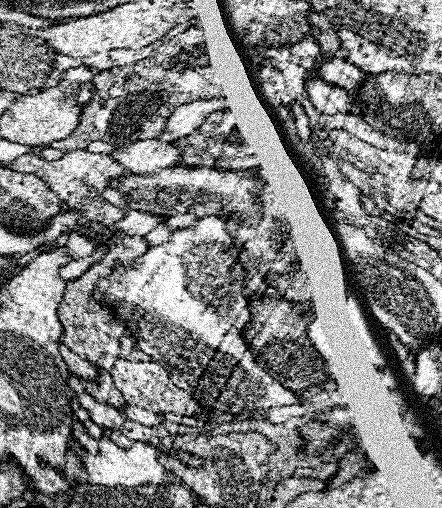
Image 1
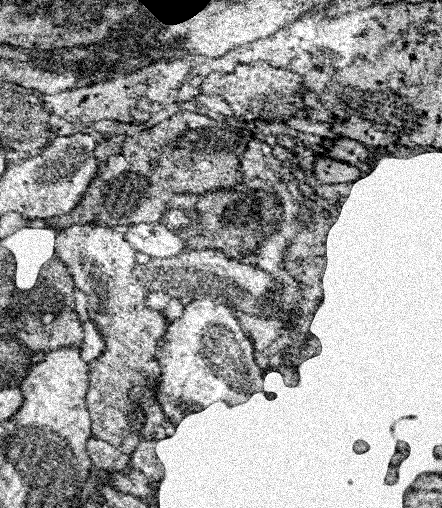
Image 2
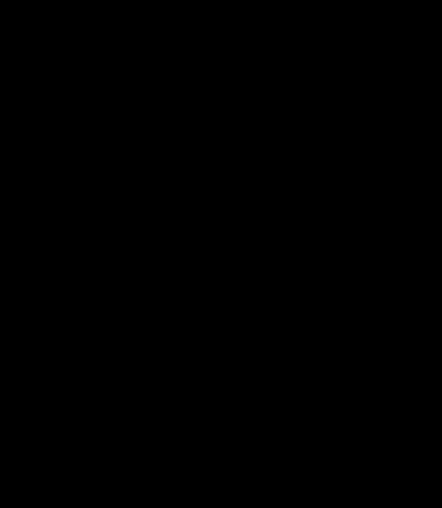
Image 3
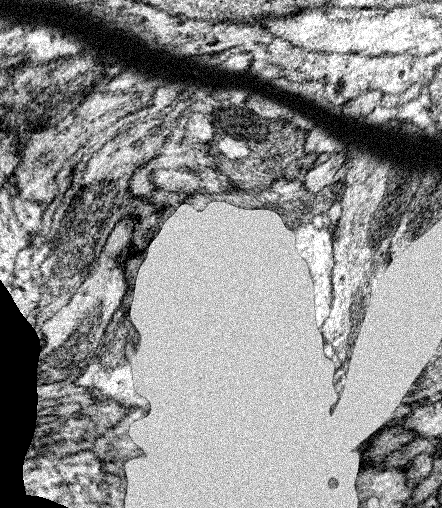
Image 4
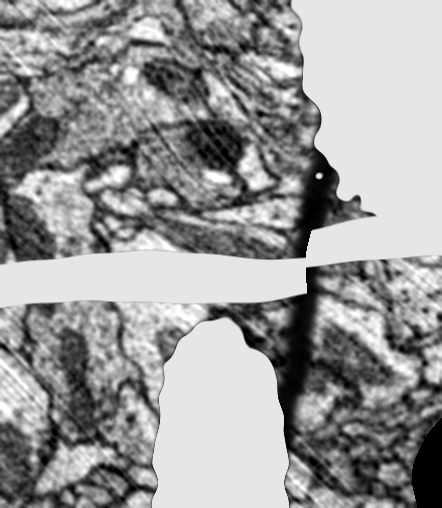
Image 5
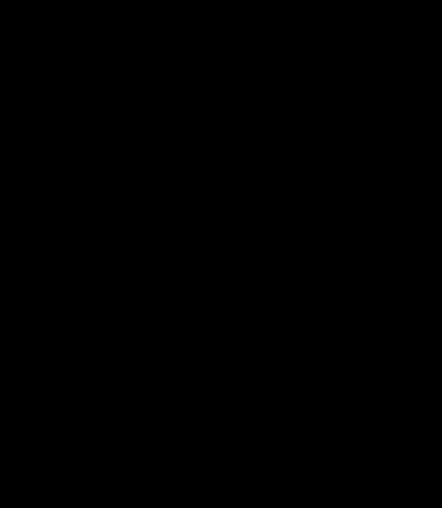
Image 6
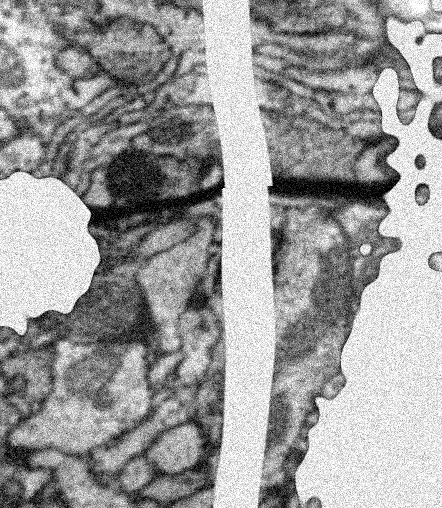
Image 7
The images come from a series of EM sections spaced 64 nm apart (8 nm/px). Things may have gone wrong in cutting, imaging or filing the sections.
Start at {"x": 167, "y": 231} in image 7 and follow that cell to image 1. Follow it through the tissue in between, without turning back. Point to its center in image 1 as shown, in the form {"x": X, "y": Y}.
{"x": 144, "y": 156}

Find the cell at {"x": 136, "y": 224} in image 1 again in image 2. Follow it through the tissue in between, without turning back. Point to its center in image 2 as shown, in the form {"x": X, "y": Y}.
{"x": 157, "y": 301}

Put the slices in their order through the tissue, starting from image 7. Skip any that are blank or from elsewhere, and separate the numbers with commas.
7, 5, 4, 2, 1

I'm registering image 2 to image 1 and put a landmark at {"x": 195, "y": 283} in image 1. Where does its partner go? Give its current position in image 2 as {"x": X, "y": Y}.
{"x": 206, "y": 353}

